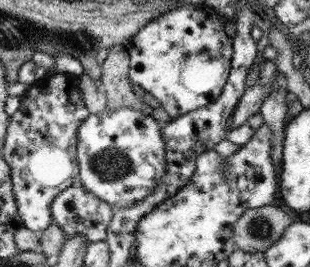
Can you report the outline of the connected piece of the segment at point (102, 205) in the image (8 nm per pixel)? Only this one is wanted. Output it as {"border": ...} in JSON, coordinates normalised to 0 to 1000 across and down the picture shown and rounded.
{"border":[[[245,685],[200,712],[174,742],[174,835],[190,839],[216,891],[274,880],[287,906],[339,903],[345,850],[365,824],[368,790],[326,738],[271,712]]]}

